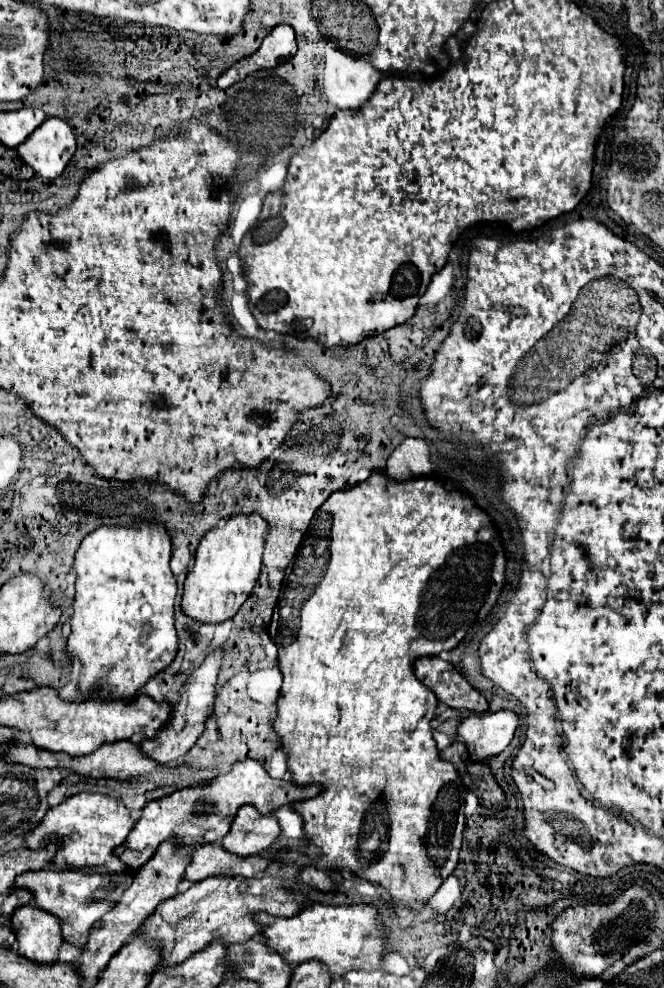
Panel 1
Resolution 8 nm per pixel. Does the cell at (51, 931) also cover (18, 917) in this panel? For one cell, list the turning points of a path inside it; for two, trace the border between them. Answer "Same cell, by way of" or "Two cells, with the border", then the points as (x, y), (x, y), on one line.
Same cell, by way of (36, 929)

